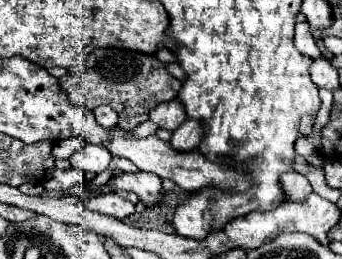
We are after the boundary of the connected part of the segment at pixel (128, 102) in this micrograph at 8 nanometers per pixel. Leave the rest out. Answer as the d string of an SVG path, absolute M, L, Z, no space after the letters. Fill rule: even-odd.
M96 49L86 57L86 63L60 79L60 87L66 91L68 99L76 107L96 109L98 105L112 105L118 113L118 127L134 129L138 123L148 119L150 109L164 101L176 99L182 81L174 79L166 65L156 59L156 55L120 51L120 49Z

